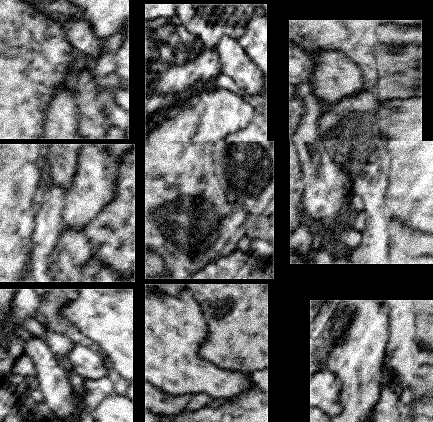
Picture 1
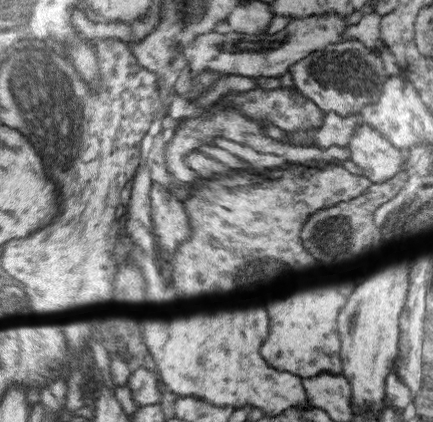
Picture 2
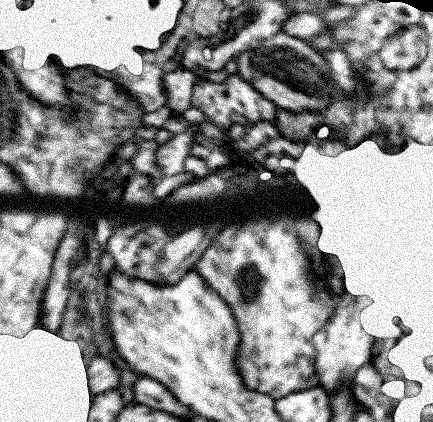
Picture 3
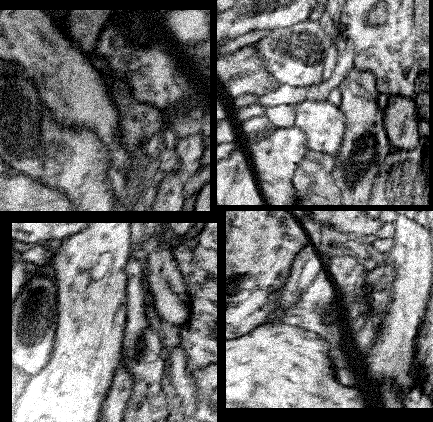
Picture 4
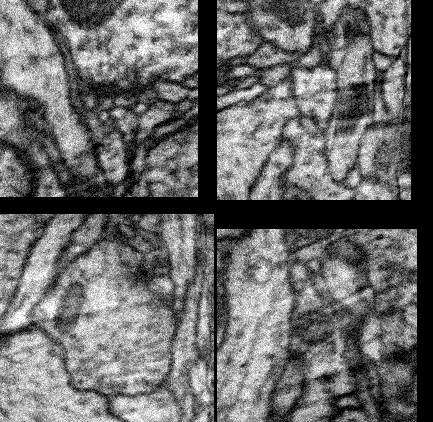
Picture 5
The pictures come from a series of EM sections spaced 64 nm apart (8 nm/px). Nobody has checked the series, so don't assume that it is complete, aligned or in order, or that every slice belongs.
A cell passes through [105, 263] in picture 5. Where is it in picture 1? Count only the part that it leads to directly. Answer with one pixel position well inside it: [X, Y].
[244, 304]

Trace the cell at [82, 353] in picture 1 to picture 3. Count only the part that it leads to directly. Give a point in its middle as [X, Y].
[103, 377]

